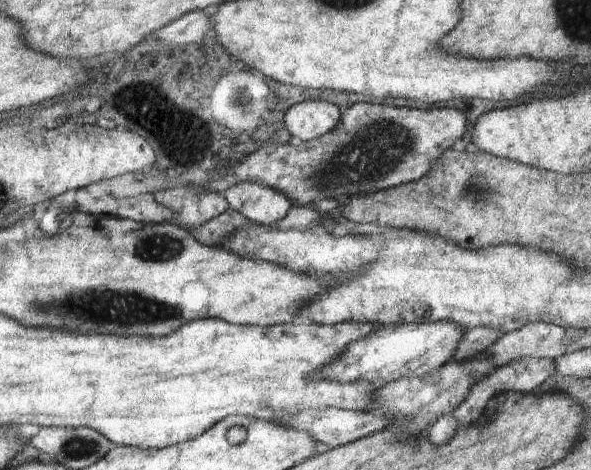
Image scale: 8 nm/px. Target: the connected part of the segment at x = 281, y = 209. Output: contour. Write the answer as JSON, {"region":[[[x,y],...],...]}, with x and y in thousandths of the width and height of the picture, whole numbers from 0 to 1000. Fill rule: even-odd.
{"region":[[[399,389],[374,411],[389,443],[404,449],[423,474],[460,481],[484,462],[494,428],[467,402],[440,389]]]}

